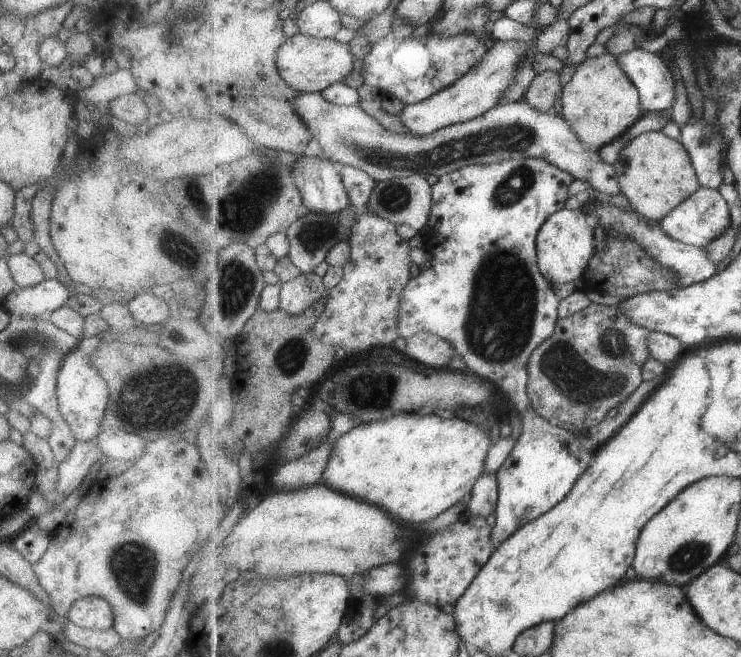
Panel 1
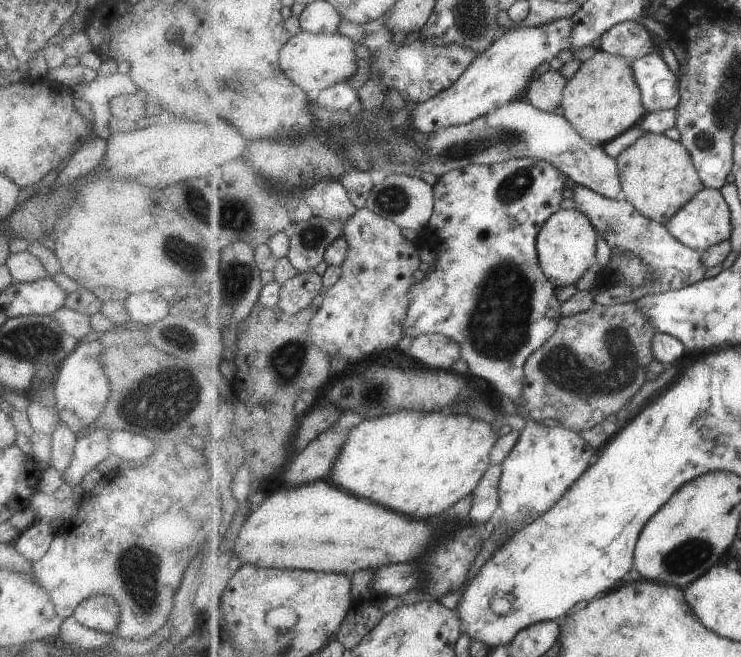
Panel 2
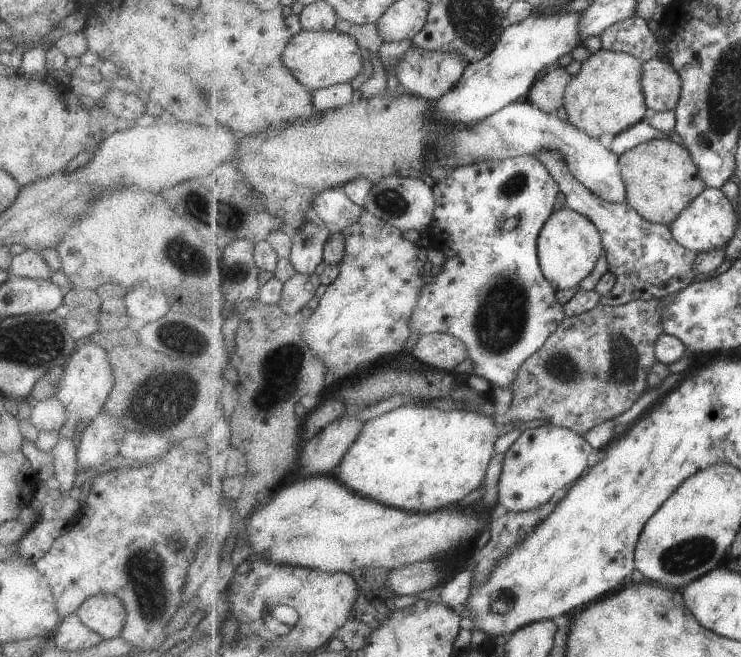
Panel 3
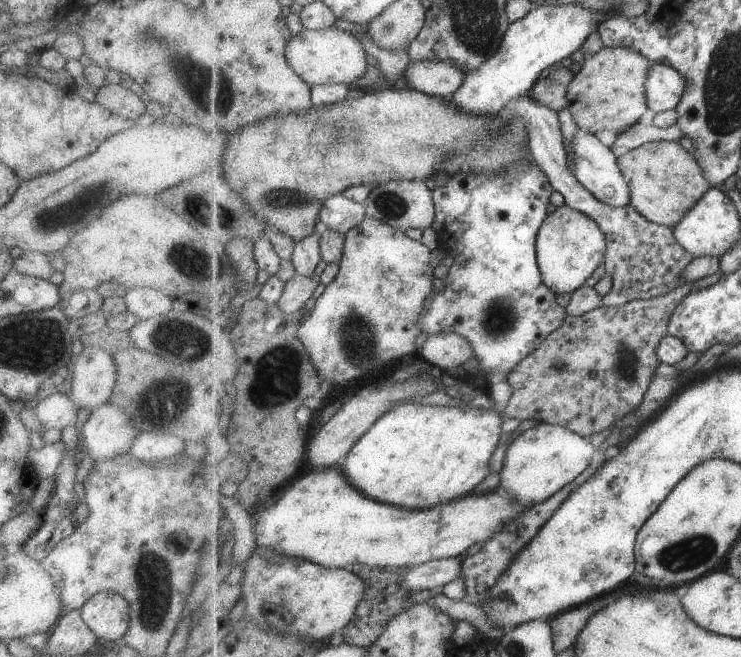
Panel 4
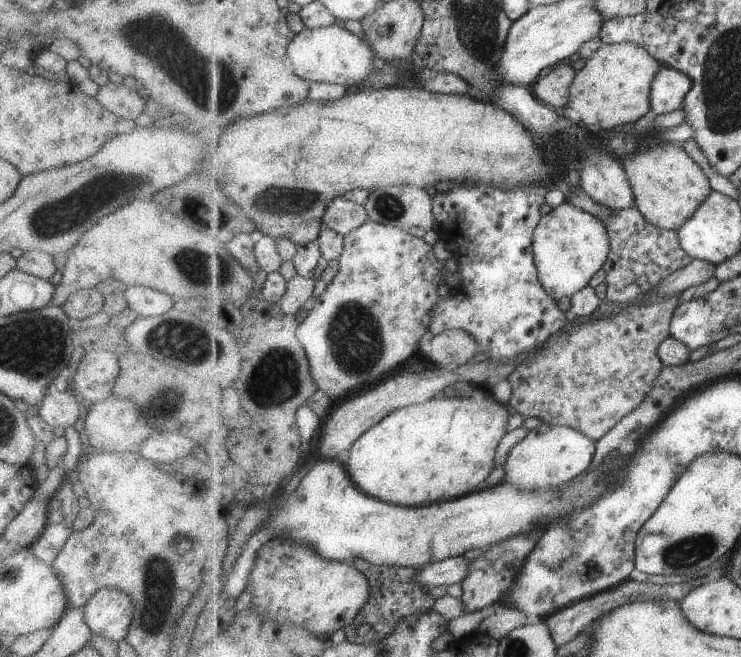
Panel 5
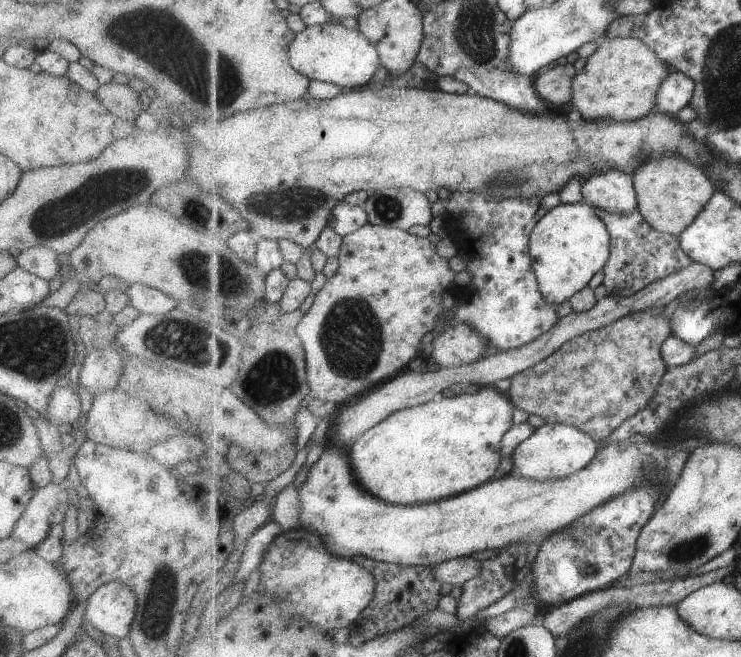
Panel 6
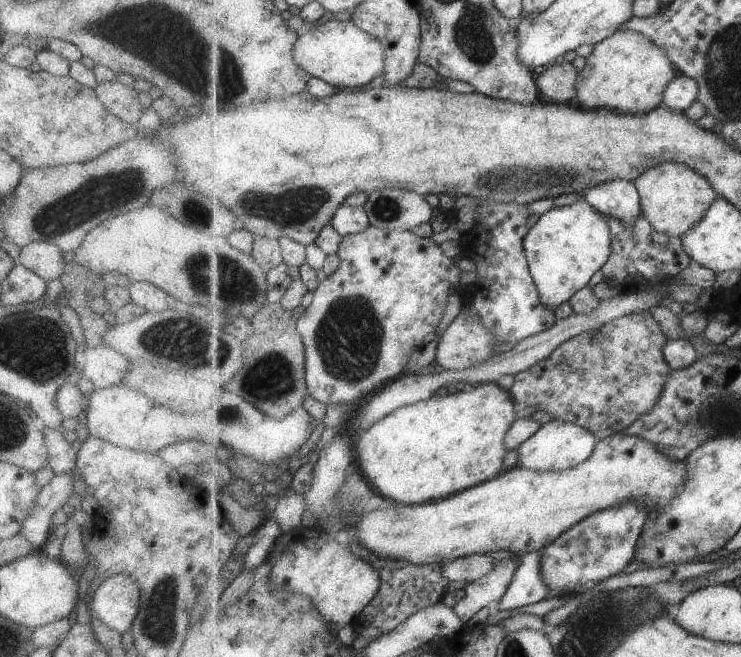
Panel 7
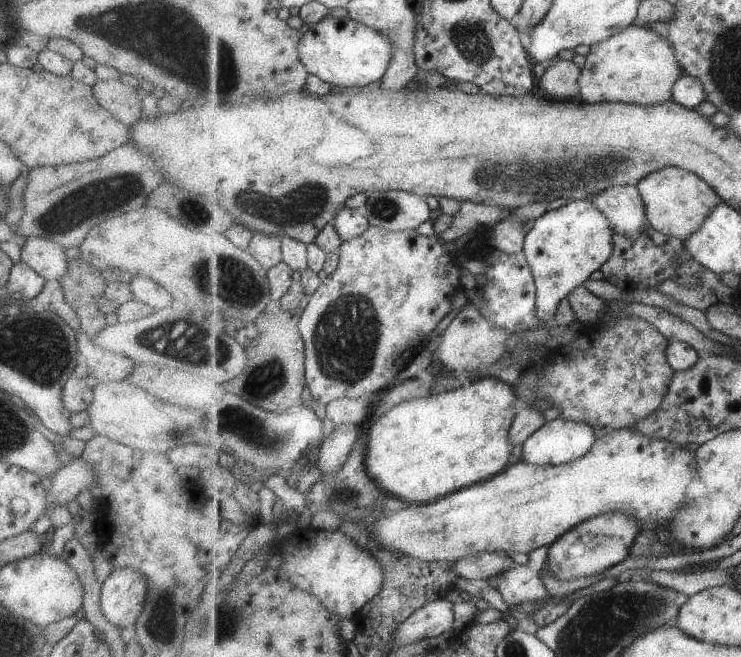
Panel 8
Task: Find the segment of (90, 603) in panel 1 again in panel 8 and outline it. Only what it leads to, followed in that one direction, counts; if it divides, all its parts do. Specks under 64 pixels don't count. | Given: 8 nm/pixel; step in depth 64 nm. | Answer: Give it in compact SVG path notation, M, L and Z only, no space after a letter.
M129 568L113 569L100 585L99 609L106 622L121 630L134 626L145 601L146 583Z

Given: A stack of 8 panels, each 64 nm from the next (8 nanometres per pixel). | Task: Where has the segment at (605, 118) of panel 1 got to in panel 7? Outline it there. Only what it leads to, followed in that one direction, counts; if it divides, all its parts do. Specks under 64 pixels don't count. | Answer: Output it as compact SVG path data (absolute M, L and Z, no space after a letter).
M619 30L593 46L576 80L579 108L619 110L621 114L649 112L664 104L665 90L677 76L669 54L651 38L635 30Z

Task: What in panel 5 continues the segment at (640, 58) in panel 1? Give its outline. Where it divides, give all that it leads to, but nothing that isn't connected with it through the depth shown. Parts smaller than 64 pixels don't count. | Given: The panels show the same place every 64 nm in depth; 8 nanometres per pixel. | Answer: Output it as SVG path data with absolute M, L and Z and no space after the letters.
M662 63L653 80L651 117L681 109L691 88L689 75Z

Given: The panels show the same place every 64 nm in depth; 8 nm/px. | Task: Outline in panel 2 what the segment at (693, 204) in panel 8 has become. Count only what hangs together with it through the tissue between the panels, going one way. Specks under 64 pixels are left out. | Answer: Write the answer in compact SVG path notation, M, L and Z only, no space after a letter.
M663 134L641 136L631 148L618 156L617 162L625 200L643 216L661 224L667 224L705 188L690 150L680 140L671 140Z

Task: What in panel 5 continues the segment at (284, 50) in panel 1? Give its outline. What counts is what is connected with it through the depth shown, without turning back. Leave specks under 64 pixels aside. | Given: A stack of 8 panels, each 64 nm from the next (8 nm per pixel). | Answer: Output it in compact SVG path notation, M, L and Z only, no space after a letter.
M341 24L306 28L293 39L288 58L293 70L301 78L314 82L327 82L346 87L367 84L369 74L375 72L373 58L377 54L367 40L361 40Z

